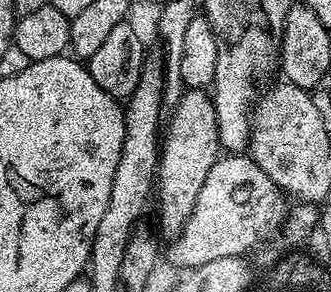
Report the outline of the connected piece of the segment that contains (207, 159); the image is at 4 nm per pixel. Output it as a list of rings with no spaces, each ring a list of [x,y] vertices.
[[[187,90],[171,116],[166,126],[168,134],[166,136],[165,133],[160,146],[156,175],[158,222],[163,234],[161,237],[166,237],[166,240],[178,238],[186,226],[187,218],[195,207],[196,196],[222,150],[214,101],[206,90]]]

